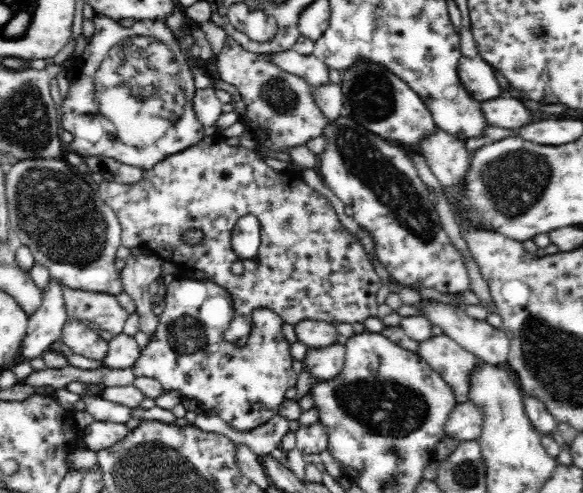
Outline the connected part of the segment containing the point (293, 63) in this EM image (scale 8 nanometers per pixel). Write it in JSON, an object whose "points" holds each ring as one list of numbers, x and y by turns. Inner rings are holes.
{"points":[[291,48,281,53,272,54,272,60,286,72,305,79,312,88,319,88,331,82,329,66,315,56,304,56]]}

